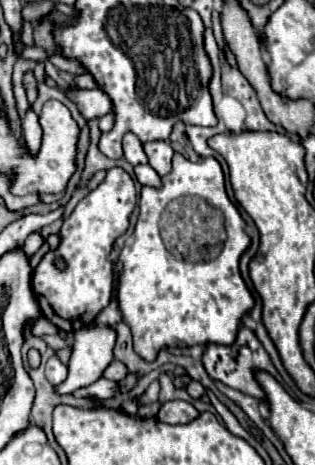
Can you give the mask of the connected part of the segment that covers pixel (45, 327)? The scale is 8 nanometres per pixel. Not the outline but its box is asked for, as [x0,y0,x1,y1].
[32,316,59,337]

